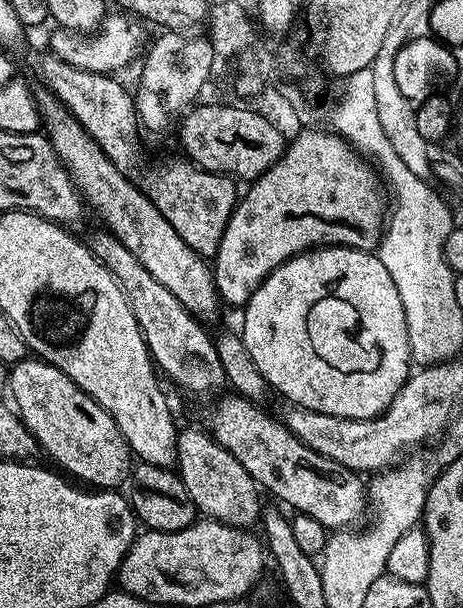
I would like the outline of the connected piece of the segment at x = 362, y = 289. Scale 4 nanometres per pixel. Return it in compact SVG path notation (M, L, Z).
M324 246L310 252L299 253L292 260L285 261L282 266L274 268L269 273L263 286L249 297L242 312L241 335L245 342L245 350L249 350L249 358L253 358L257 370L261 370L268 389L275 391L276 388L285 399L292 400L290 402L292 405L305 408L308 411L329 414L339 420L372 420L391 405L393 398L397 398L401 386L413 371L409 330L405 326L405 306L401 306L401 294L397 294L397 286L393 282L393 278L389 278L389 270L385 270L378 255L362 248Z

